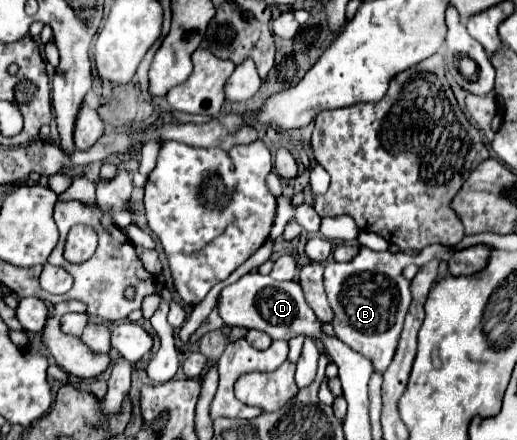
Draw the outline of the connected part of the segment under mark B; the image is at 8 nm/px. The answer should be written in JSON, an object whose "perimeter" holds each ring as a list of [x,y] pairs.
{"perimeter":[[[360,246],[354,260],[344,266],[326,266],[324,286],[328,292],[328,302],[334,310],[334,332],[352,350],[370,358],[374,370],[384,372],[398,348],[398,338],[404,326],[404,316],[412,302],[410,280],[404,278],[404,268],[412,264],[406,252],[374,252]]]}

